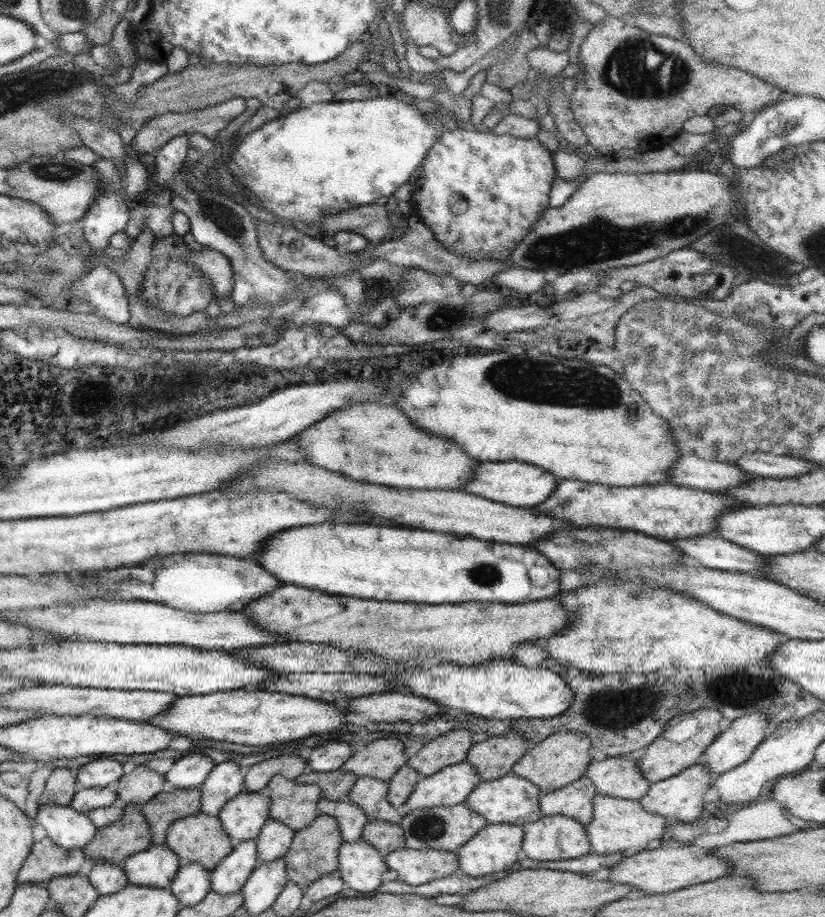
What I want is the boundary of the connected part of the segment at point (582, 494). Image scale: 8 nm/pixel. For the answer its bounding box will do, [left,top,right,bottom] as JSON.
[534,479,748,540]

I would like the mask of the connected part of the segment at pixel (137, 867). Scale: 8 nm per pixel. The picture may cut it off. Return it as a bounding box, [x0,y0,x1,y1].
[123,842,180,889]

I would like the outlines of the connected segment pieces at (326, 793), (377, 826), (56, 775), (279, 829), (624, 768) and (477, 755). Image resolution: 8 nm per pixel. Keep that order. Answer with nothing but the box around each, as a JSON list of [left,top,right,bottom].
[[294,768,358,801],[361,819,406,857],[37,768,78,806],[256,818,295,862],[584,755,651,801],[467,730,528,781]]

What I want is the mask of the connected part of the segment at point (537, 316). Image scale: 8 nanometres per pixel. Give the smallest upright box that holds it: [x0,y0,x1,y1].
[484,304,551,332]

